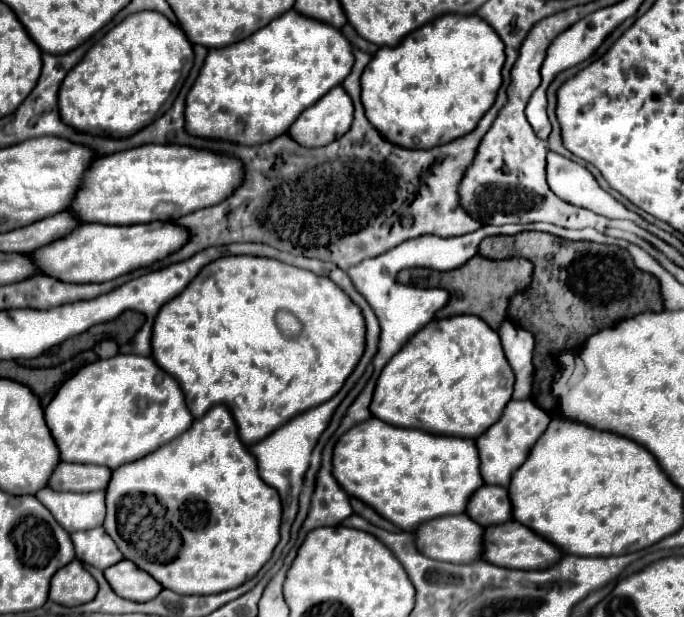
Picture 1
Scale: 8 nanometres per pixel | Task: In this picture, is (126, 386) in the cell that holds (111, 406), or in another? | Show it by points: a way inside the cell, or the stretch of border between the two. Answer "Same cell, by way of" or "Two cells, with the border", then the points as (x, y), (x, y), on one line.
Same cell, by way of (114, 394)

